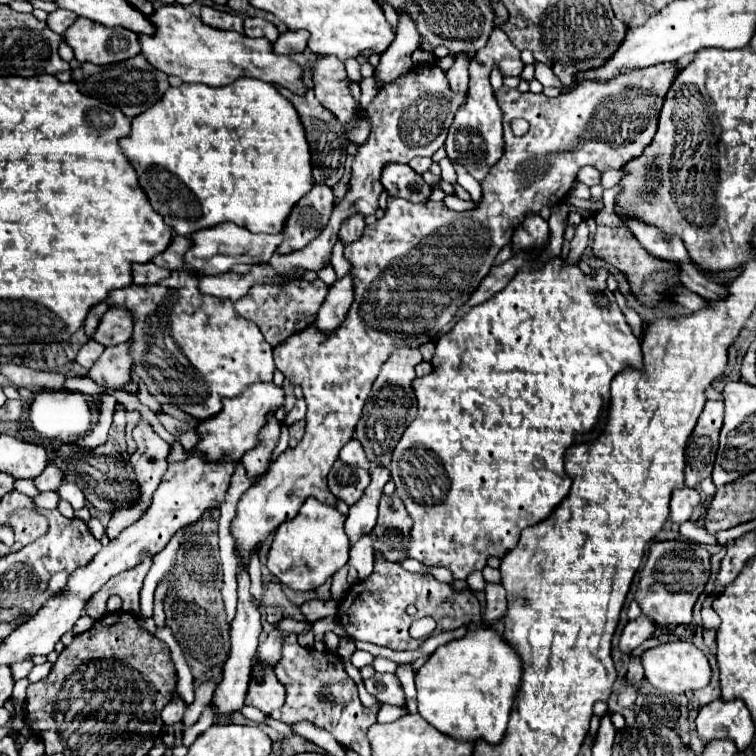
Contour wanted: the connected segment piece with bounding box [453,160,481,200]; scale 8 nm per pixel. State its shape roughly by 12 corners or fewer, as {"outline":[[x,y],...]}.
{"outline":[[457,160],[453,168],[457,182],[471,194],[481,198],[479,182]]}

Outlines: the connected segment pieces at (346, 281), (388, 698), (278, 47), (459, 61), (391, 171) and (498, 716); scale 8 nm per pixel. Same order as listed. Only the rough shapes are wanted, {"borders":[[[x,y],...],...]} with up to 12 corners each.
{"borders":[[[347,274],[329,288],[315,328],[329,336],[353,302]],[[375,672],[365,688],[381,704],[405,704],[397,674]],[[305,30],[285,32],[273,42],[275,54],[289,56],[307,46]],[[455,54],[447,80],[453,92],[467,92],[469,56]],[[385,166],[381,182],[391,196],[425,202],[431,186],[413,168]],[[485,622],[417,670],[419,714],[501,742],[521,656]]]}

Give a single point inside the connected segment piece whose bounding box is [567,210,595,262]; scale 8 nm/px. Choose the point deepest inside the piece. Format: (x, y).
(581, 239)

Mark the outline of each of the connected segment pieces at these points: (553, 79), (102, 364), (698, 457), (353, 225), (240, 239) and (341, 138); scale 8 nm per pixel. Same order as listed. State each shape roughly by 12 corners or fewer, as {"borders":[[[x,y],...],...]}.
{"borders":[[[535,62],[535,78],[543,86],[563,88],[553,70]],[[129,342],[105,348],[89,370],[103,390],[131,376]],[[707,400],[687,446],[685,486],[711,476],[723,402]],[[351,214],[341,224],[339,236],[357,240],[365,228],[361,214]],[[223,222],[191,236],[183,260],[201,276],[269,262],[281,234]],[[277,90],[295,106],[311,148],[313,180],[335,186],[349,138],[313,90]]]}

